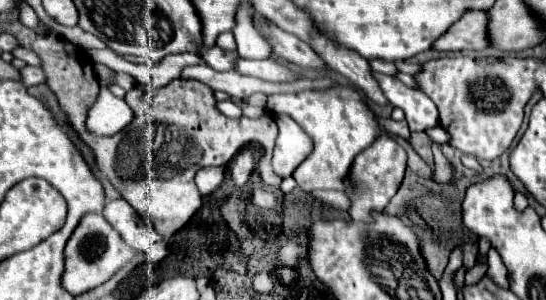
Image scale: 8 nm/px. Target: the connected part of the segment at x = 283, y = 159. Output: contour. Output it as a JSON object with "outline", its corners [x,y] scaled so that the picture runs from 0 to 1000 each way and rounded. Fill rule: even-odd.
{"outline":[[[504,383],[504,410],[511,423],[507,477],[500,497],[496,550],[504,577],[522,597],[533,590],[544,550],[570,510],[570,463],[562,443],[526,383]]]}

